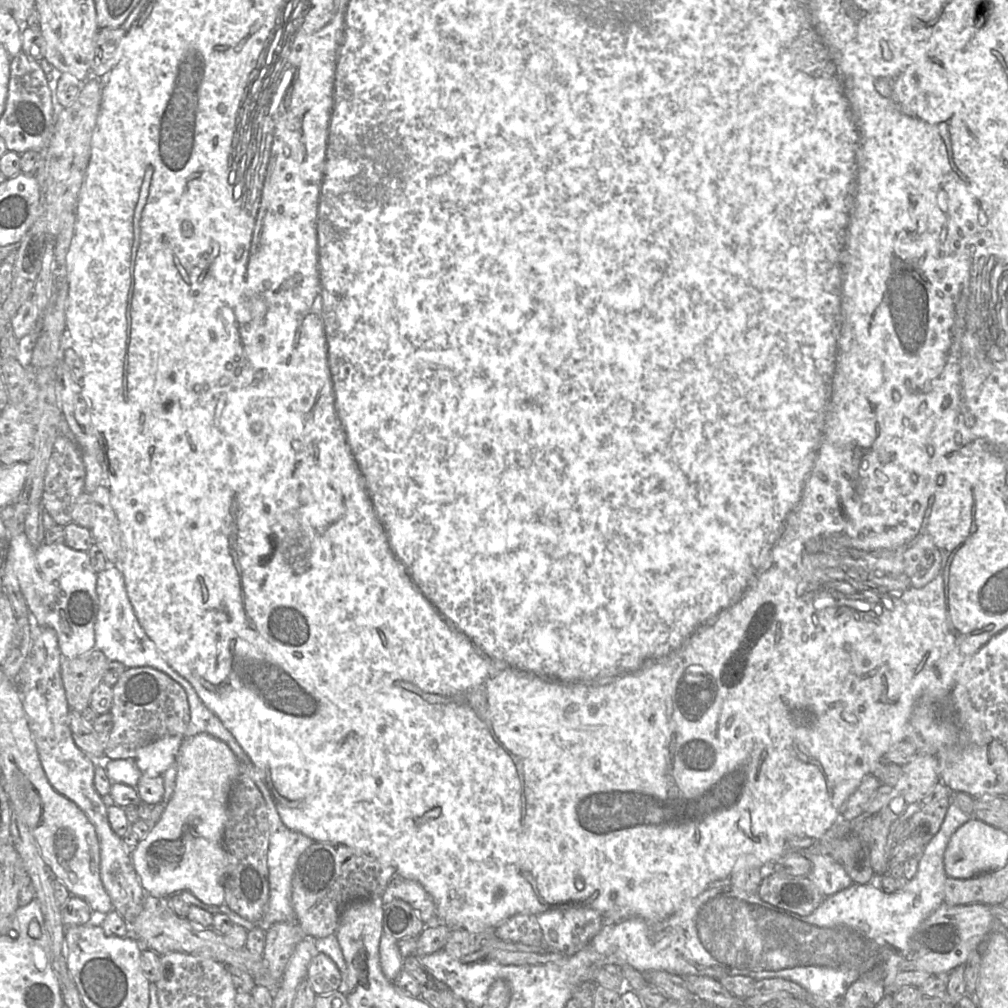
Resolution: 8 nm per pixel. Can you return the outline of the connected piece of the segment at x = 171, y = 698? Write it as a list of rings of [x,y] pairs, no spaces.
[[[152,667],[127,668],[112,686],[110,710],[113,727],[104,758],[135,759],[140,748],[165,736],[184,736],[190,722],[187,695],[183,687],[164,672]]]

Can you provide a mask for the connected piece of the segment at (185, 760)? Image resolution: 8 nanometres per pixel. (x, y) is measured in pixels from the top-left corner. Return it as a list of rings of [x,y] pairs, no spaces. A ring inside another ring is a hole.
[[[198,734],[184,738],[175,764],[177,774],[173,795],[159,822],[131,854],[133,866],[146,894],[169,897],[189,891],[205,904],[220,906],[225,901],[224,880],[229,865],[223,835],[228,820],[230,793],[240,772],[240,763],[226,743],[209,734]]]

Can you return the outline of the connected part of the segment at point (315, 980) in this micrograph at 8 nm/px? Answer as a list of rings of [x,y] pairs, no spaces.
[[[316,953],[311,959],[307,979],[317,995],[326,995],[339,990],[341,974],[334,961],[324,953]]]

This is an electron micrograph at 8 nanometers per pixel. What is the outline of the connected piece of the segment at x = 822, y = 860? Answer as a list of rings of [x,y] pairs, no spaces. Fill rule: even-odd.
[[[813,855],[811,863],[809,878],[825,897],[842,891],[853,883],[844,867],[831,857]]]

